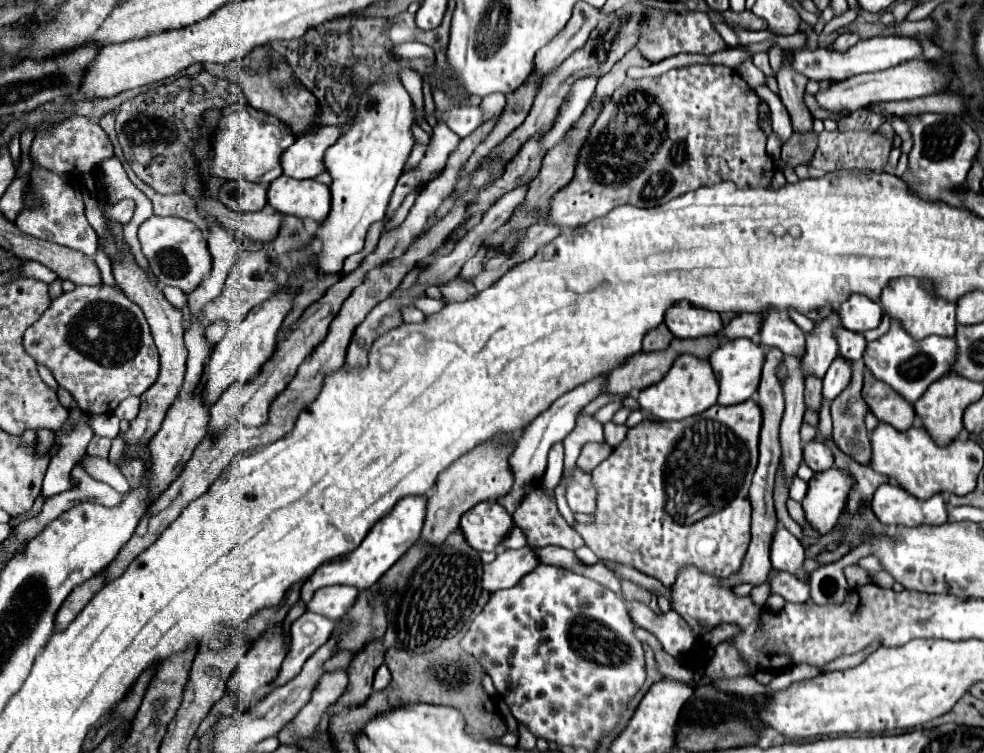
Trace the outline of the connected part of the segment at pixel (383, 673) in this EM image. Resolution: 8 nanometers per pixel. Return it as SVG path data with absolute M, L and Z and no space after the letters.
M382 664L378 670L376 670L376 676L374 676L374 690L384 690L390 686L390 672L388 668Z

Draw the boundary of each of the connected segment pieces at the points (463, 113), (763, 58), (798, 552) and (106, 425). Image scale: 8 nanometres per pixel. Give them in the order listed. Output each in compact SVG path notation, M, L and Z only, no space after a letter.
M458 106L444 112L434 110L434 118L438 122L444 122L460 138L472 134L482 124L482 114L478 106Z
M760 52L753 56L754 65L759 68L766 76L775 77L775 73L773 72L770 63L769 57L766 52Z
M778 528L774 540L772 540L772 566L774 570L782 570L782 572L790 572L794 574L800 582L810 582L808 572L804 572L804 546L786 530L786 528Z
M100 414L100 416L90 416L90 424L94 434L98 436L106 436L106 438L114 438L114 434L118 434L118 422L114 414Z

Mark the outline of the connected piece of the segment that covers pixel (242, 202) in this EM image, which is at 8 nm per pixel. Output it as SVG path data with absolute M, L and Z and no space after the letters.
M228 180L218 186L218 200L234 210L234 212L258 212L262 210L266 202L266 186L252 184L252 182L234 182Z

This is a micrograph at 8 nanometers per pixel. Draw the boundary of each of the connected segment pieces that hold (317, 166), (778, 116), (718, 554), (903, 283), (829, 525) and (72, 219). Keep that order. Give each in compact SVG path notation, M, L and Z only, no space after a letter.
M320 126L314 132L296 138L296 142L280 156L282 172L296 180L316 178L320 172L324 172L326 148L330 148L342 134L344 128L340 126L336 128Z
M756 88L756 94L766 100L766 104L770 106L770 112L772 112L772 130L782 138L782 142L786 142L792 134L792 122L790 122L790 114L788 110L784 108L782 100L770 90L770 88Z
M746 400L742 404L734 404L734 406L712 406L702 414L696 414L692 418L684 418L684 420L670 420L670 422L650 422L644 420L638 426L630 428L626 438L622 440L620 446L614 448L614 452L592 470L592 480L598 488L598 508L594 512L596 522L594 524L576 524L574 528L580 530L580 536L584 538L584 544L600 558L600 560L612 560L618 564L626 564L632 566L656 580L660 580L664 586L672 586L678 572L686 566L696 566L700 572L706 572L710 576L716 578L726 578L730 574L734 574L744 558L744 552L748 548L748 540L750 540L750 500L748 500L748 488L750 488L750 480L752 480L752 472L756 470L756 460L758 460L758 436L760 436L760 420L762 420L762 410L758 406L758 402L754 400Z
M896 278L892 280L880 294L880 304L884 306L884 312L898 320L902 328L916 340L922 340L930 334L936 336L954 336L956 332L956 304L944 302L942 298L932 294L930 282L922 282L916 278Z
M836 468L814 474L808 482L808 492L802 500L806 520L820 534L828 534L844 512L852 480Z
M36 166L30 172L30 182L34 184L34 188L36 188L38 196L44 200L44 204L36 210L24 208L16 220L16 226L24 234L30 234L34 238L48 240L48 242L84 252L86 256L94 256L98 250L98 236L96 236L94 228L90 226L90 222L86 220L82 190L78 188L78 184L72 180L66 182L66 176L56 176L52 172L44 172L42 168L36 168Z

